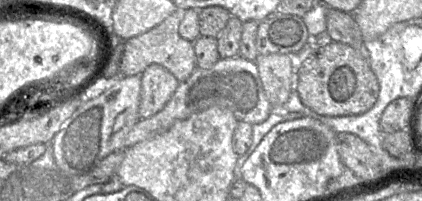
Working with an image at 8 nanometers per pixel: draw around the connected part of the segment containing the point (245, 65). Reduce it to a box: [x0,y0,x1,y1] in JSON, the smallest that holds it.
[125,55,272,148]

